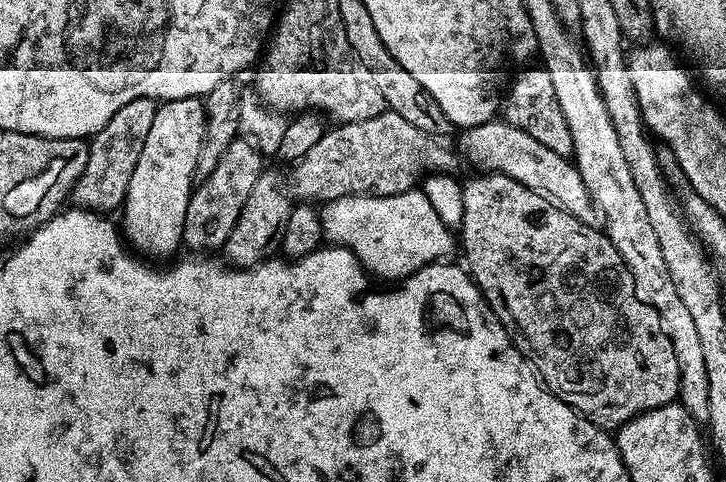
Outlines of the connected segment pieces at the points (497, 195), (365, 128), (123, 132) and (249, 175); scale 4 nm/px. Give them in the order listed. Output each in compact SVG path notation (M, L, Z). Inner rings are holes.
M489 172L487 174L476 174L473 180L464 180L463 189L465 196L465 214L461 220L461 224L458 227L458 240L462 245L462 252L464 248L464 260L463 263L466 265L467 271L470 273L476 285L480 287L480 292L484 296L484 300L494 310L494 314L504 323L504 328L509 332L512 338L513 344L516 349L520 351L525 360L528 361L529 365L538 373L541 381L546 385L548 391L553 392L562 402L566 402L571 408L576 409L581 416L587 416L589 422L596 424L599 428L605 430L615 430L620 427L621 424L625 424L627 420L632 419L634 416L639 416L642 412L649 412L654 410L658 406L666 406L667 404L673 403L680 395L680 371L678 370L678 357L674 355L674 346L670 342L670 338L666 334L666 330L662 326L662 322L658 318L658 314L650 306L646 306L646 302L642 302L638 298L638 294L634 290L634 278L630 274L630 270L626 266L626 262L622 258L622 254L618 254L618 250L608 241L607 235L601 229L591 228L586 226L582 222L578 222L578 218L574 218L566 210L562 210L558 206L554 206L550 202L546 202L546 198L542 198L538 194L534 194L534 190L530 190L526 186L522 186L518 182L514 182L514 178L509 176L503 176L500 172Z
M391 110L379 112L374 118L366 118L362 122L336 124L325 130L318 143L307 152L306 158L295 161L290 192L300 202L331 202L343 196L393 196L411 192L425 174L453 171L456 152L444 143L443 139L418 130L418 126L410 126L402 114L394 114Z
M134 98L134 102L126 102L102 130L91 137L86 158L86 170L82 170L82 178L72 187L71 203L77 208L87 208L89 212L112 214L112 211L123 205L137 165L138 156L142 153L146 136L153 125L157 101L150 98Z
M238 138L230 142L210 178L199 181L193 187L192 197L186 206L183 247L192 248L188 250L196 254L212 254L215 248L216 251L223 249L230 238L230 230L234 230L242 214L242 206L246 206L246 198L250 198L250 190L254 190L254 182L258 182L265 168L265 157L261 156L251 139Z

